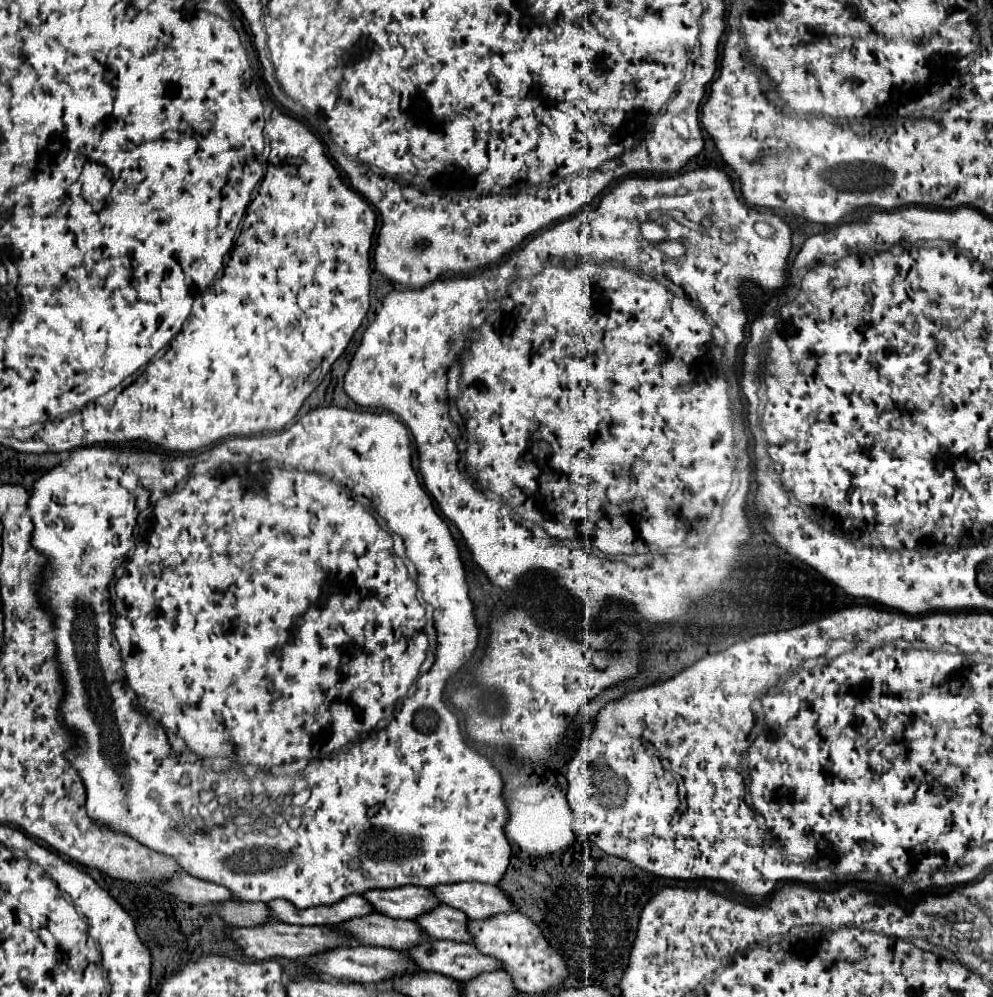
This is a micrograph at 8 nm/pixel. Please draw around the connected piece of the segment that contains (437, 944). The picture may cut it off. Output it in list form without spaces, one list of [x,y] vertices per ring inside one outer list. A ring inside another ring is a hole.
[[[423,941],[419,947],[407,951],[423,971],[441,973],[453,977],[457,981],[471,981],[481,973],[489,973],[493,969],[501,969],[493,957],[485,957],[477,953],[471,943],[455,943],[455,941]]]

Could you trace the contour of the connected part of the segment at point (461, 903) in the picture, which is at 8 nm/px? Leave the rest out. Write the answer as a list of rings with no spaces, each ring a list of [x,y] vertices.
[[[453,883],[453,885],[437,885],[435,887],[435,895],[439,897],[441,903],[451,905],[455,909],[461,909],[469,919],[475,921],[485,921],[487,917],[493,917],[497,913],[511,913],[517,911],[513,909],[513,903],[509,901],[509,897],[505,897],[505,893],[501,893],[501,889],[497,885],[487,885],[487,883]]]

